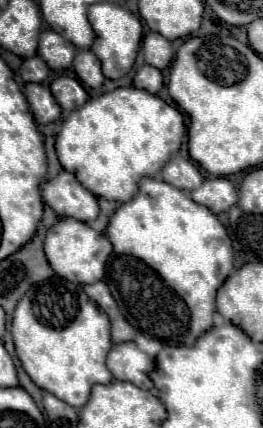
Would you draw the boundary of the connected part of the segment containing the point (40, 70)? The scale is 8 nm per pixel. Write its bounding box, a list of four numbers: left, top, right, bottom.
[19,56,49,82]

